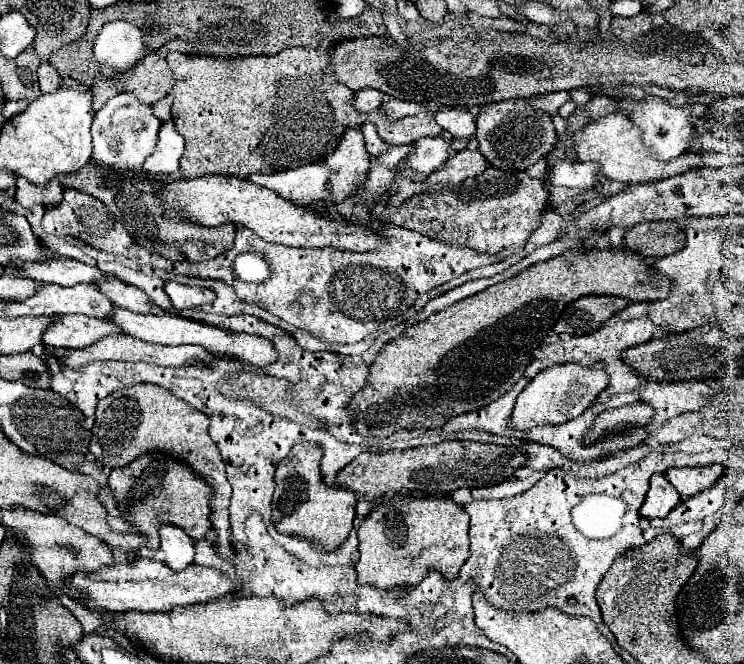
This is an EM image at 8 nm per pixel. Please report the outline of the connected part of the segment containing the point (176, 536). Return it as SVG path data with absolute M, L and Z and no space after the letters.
M163 525L159 529L161 535L161 551L165 553L165 565L173 571L183 571L189 563L193 563L195 547L193 541L173 525Z

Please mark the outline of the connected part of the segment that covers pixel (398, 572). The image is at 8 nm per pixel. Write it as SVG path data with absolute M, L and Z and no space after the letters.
M395 495L373 507L369 517L361 521L359 535L359 561L355 565L359 585L371 585L377 589L397 591L415 587L429 571L439 571L447 581L455 581L461 565L469 559L469 515L451 497L407 497Z

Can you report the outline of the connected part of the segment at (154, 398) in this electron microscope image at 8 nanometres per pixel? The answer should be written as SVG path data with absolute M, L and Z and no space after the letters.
M141 383L131 389L115 391L97 403L97 417L91 429L89 453L95 457L95 461L101 463L101 467L109 467L109 469L127 467L127 463L137 459L141 453L149 453L149 451L173 453L177 461L191 467L195 475L205 479L205 483L209 483L209 487L213 489L209 501L211 529L215 533L219 555L223 559L231 559L233 537L229 531L229 509L227 509L231 499L231 485L225 477L225 463L221 459L221 453L211 441L207 429L209 429L209 419L205 419L201 411L197 411L189 403L183 403L163 387Z

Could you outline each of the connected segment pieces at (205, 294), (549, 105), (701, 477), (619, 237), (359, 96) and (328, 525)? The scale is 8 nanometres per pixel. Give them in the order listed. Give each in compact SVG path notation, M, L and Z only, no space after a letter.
M165 281L165 293L171 299L171 305L181 311L181 309L191 309L191 307L201 307L205 303L211 303L215 299L215 293L211 289L203 287L189 287L189 285L179 285L175 281Z
M553 91L553 93L541 93L541 95L533 95L527 103L535 109L541 109L545 113L557 113L557 109L569 101L569 91Z
M707 465L707 467L685 467L685 469L669 469L665 471L667 481L677 489L681 499L689 499L717 481L723 473L723 465Z
M613 227L607 237L609 237L609 247L611 249L619 249L623 245L623 235L625 235L625 229L623 227Z
M361 89L355 93L353 107L361 113L371 113L371 111L377 111L385 99L387 99L387 95L377 89Z
M299 443L293 447L291 457L279 465L275 473L277 487L271 503L271 521L279 533L303 537L315 543L319 551L329 553L337 551L353 529L357 497L349 489L331 487L323 483L323 477L319 473L321 455L323 453L319 445Z

